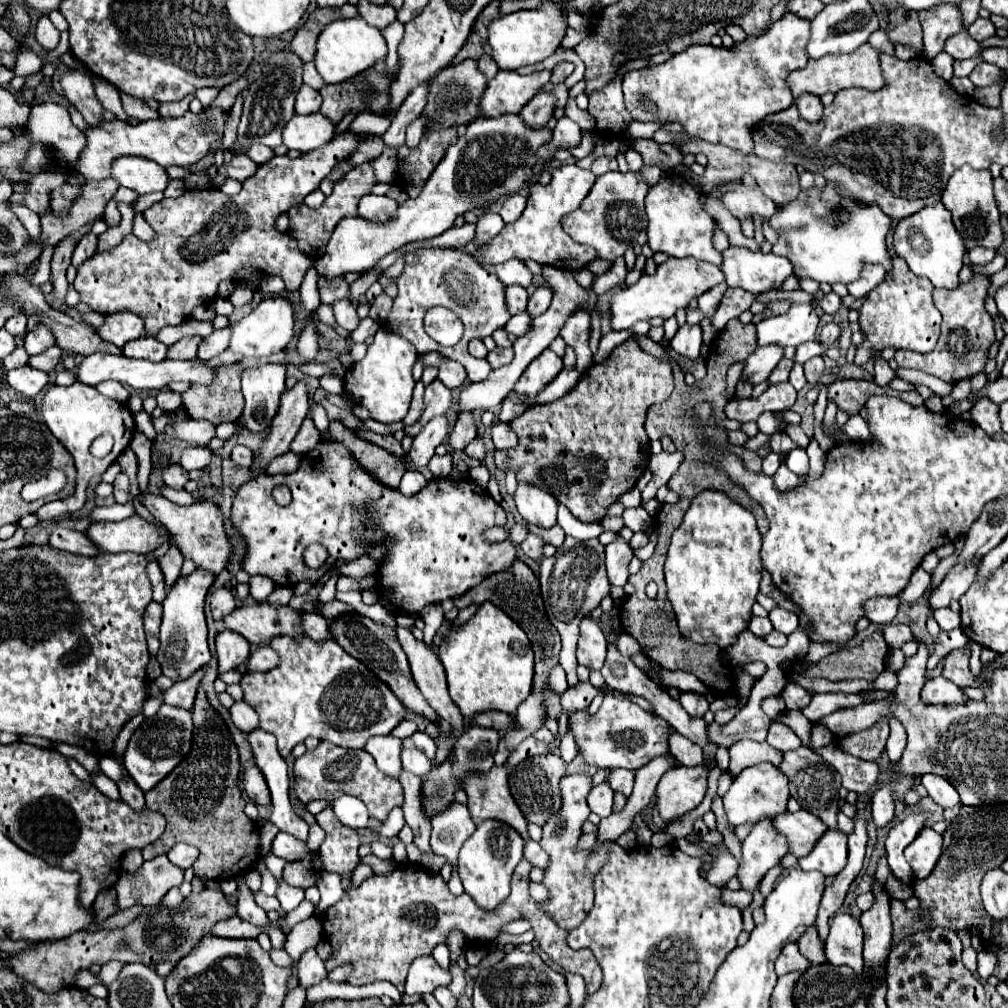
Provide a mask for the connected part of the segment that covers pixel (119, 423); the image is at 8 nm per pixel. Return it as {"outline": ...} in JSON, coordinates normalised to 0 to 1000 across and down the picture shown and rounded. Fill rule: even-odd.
{"outline":[[[80,378],[72,380],[70,384],[57,384],[57,382],[51,382],[47,386],[47,392],[43,394],[43,400],[41,400],[41,410],[45,414],[45,420],[47,424],[51,426],[51,430],[66,443],[66,447],[72,451],[74,455],[74,463],[76,463],[76,477],[74,477],[74,489],[64,493],[64,495],[57,495],[57,497],[51,497],[47,501],[43,501],[35,511],[43,517],[43,515],[55,515],[64,509],[72,509],[78,507],[84,499],[84,485],[88,481],[88,477],[100,469],[106,467],[106,463],[122,449],[122,445],[128,441],[132,430],[134,430],[134,420],[132,420],[132,412],[130,408],[126,406],[126,402],[118,400],[118,398],[112,398],[104,392],[100,392],[96,386],[88,384],[88,382],[82,382]],[[86,430],[96,430],[102,432],[102,430],[110,430],[114,434],[114,441],[112,441],[112,447],[102,453],[102,455],[96,455],[88,449],[88,443],[92,439],[94,434],[86,434]]]}

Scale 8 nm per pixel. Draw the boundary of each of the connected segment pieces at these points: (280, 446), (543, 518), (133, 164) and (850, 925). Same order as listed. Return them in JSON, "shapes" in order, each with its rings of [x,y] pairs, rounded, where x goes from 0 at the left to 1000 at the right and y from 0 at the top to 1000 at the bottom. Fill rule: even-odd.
{"shapes":[[[[295,378],[291,386],[285,386],[279,394],[279,404],[277,410],[271,416],[269,428],[261,439],[261,443],[253,449],[253,459],[263,457],[267,459],[269,455],[281,451],[287,447],[287,441],[291,434],[295,432],[303,412],[307,406],[307,388],[303,378]]],[[[515,481],[511,489],[511,501],[517,513],[527,521],[547,525],[553,519],[555,499],[541,485],[535,485],[531,481]]],[[[118,156],[112,160],[112,178],[120,186],[126,186],[134,191],[150,191],[150,189],[164,189],[168,182],[166,170],[144,156]]],[[[830,906],[824,912],[822,930],[817,935],[822,955],[840,957],[854,967],[856,963],[856,922],[842,906]]]]}

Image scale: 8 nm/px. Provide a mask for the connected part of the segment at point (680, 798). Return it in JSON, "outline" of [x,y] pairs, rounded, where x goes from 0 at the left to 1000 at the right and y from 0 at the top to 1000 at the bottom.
{"outline":[[[672,761],[662,765],[652,779],[652,803],[662,816],[682,805],[688,805],[701,787],[703,761]]]}

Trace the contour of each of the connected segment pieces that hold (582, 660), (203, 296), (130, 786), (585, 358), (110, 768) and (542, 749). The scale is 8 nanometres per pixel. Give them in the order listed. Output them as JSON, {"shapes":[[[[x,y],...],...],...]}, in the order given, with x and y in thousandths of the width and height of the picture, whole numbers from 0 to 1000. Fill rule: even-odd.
{"shapes":[[[[578,612],[576,616],[576,632],[572,640],[572,656],[582,664],[596,664],[600,658],[602,634],[596,628],[594,620],[586,612]]],[[[340,130],[334,132],[324,144],[301,152],[295,158],[271,156],[265,162],[261,162],[255,172],[241,182],[241,188],[227,195],[215,188],[205,189],[184,189],[178,197],[162,197],[154,201],[152,205],[144,208],[141,213],[154,229],[154,237],[144,241],[138,239],[132,231],[126,233],[116,245],[104,251],[96,251],[90,257],[86,257],[78,267],[72,285],[76,287],[82,301],[86,301],[96,311],[116,311],[120,307],[126,307],[130,311],[136,311],[144,318],[146,332],[154,334],[160,324],[164,322],[178,322],[184,316],[189,314],[191,307],[197,303],[207,301],[215,293],[215,283],[223,277],[231,277],[233,281],[247,279],[253,271],[261,273],[277,273],[283,279],[285,289],[295,289],[299,285],[303,269],[311,263],[309,255],[305,255],[295,243],[293,237],[285,231],[279,231],[273,227],[273,219],[279,211],[285,211],[291,203],[301,201],[303,193],[313,189],[316,182],[328,172],[328,168],[338,160],[344,158],[350,148],[354,148],[356,140],[360,140],[364,132],[350,132]]],[[[118,775],[118,785],[120,785],[120,793],[126,795],[130,799],[130,803],[134,805],[142,805],[144,803],[144,793],[142,793],[142,785],[130,775]]],[[[572,309],[570,313],[566,313],[561,324],[557,326],[557,334],[561,336],[561,340],[570,346],[574,370],[580,368],[588,358],[588,350],[584,348],[584,330],[586,330],[586,318],[582,309]]],[[[110,750],[100,751],[98,761],[101,766],[113,776],[117,776],[127,770],[127,767],[123,767],[118,757]]],[[[526,730],[518,735],[512,744],[507,747],[503,753],[502,759],[510,761],[519,754],[528,751],[528,749],[538,749],[545,746],[547,745],[543,742],[543,739],[533,735],[529,730]]]]}

